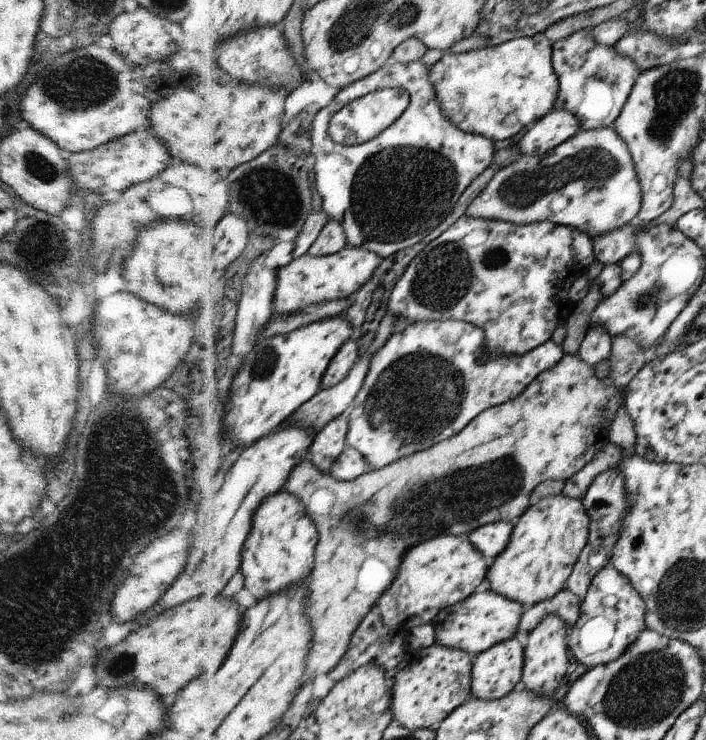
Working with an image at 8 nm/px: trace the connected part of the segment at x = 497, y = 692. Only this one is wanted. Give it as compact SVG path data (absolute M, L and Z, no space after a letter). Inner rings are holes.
M514 636L503 643L495 644L487 651L481 652L475 660L472 671L472 692L476 699L496 700L510 694L520 687L523 676L526 647L522 638Z

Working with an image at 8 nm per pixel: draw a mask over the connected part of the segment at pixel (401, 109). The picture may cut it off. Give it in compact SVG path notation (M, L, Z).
M384 88L363 95L335 115L331 123L332 138L338 144L360 145L380 137L407 112L411 104L411 94L403 88Z

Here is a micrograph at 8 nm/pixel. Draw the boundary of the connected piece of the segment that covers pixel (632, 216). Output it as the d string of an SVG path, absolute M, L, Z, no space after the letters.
M612 125L593 130L581 129L547 155L521 156L513 164L496 172L484 190L470 202L465 216L507 221L516 225L549 221L553 224L570 226L572 230L580 230L593 239L636 221L642 208L641 188L638 168L627 142L619 136L618 130Z

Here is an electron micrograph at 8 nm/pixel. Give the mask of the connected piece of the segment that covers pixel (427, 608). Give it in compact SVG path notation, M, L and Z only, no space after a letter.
M440 535L433 539L417 544L407 552L406 560L400 567L399 575L392 586L383 594L377 607L387 625L409 634L416 628L423 628L428 623L433 623L439 614L447 608L454 606L467 598L484 582L490 563L476 549L472 542L461 535Z

